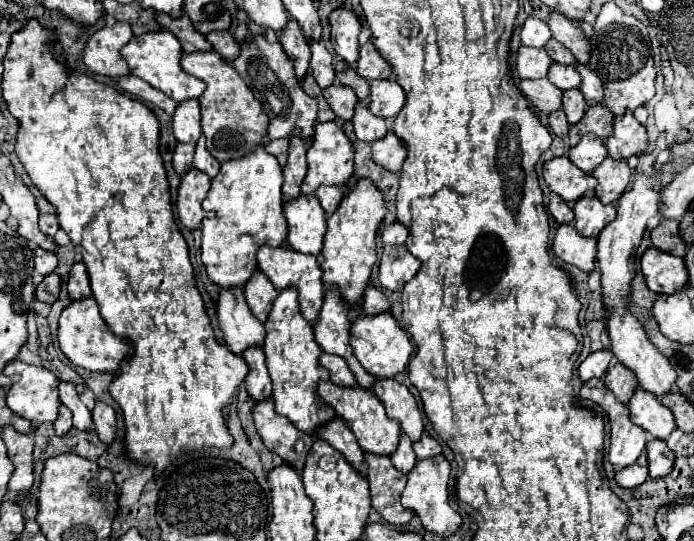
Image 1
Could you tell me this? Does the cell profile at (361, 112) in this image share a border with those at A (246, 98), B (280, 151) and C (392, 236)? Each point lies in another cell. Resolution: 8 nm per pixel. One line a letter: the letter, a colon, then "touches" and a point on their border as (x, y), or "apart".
A: apart
B: apart
C: apart

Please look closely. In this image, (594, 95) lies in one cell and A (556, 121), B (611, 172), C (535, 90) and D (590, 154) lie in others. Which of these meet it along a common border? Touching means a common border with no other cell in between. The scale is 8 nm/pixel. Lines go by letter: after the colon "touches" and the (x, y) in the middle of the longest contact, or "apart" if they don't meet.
A: apart
B: apart
C: apart
D: apart

